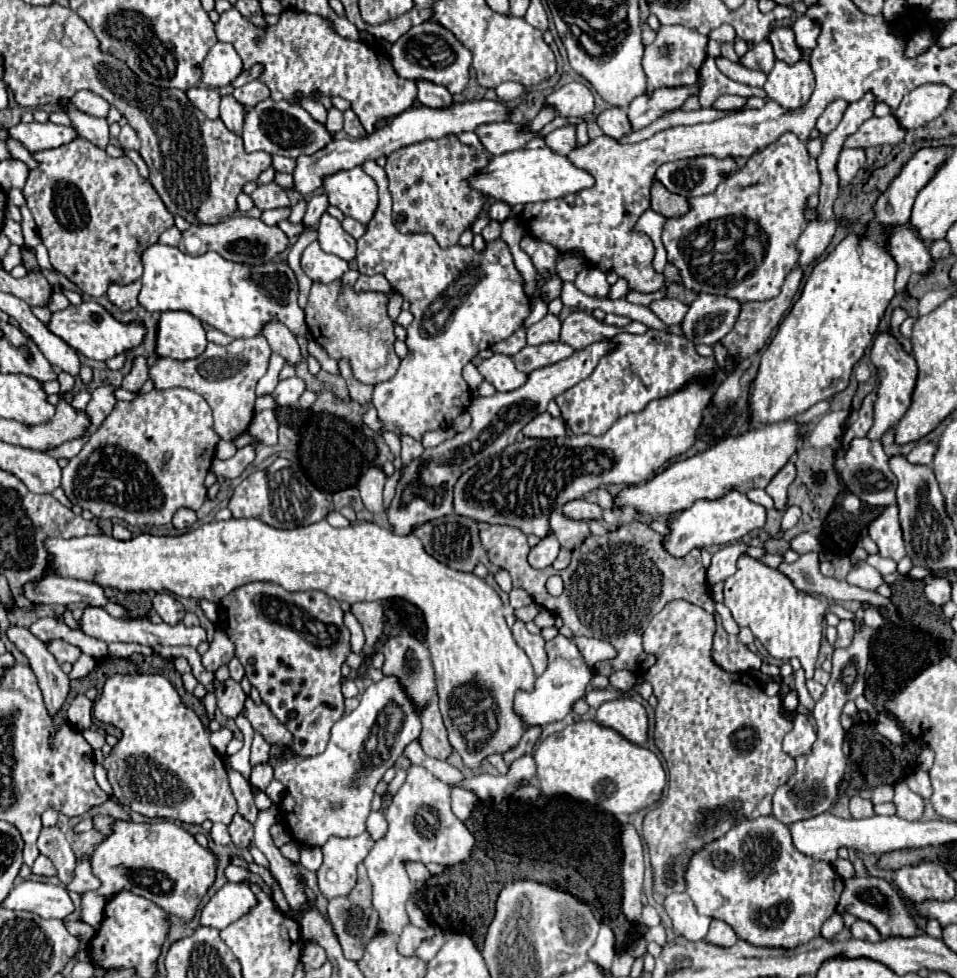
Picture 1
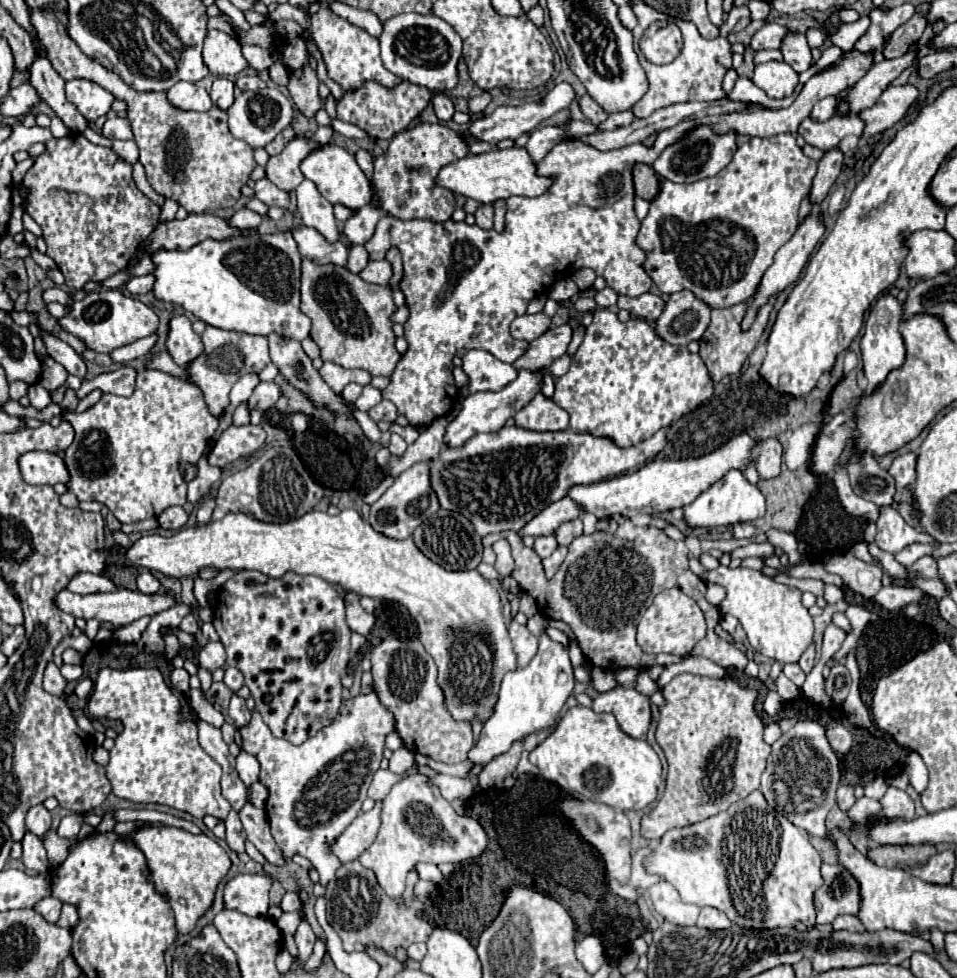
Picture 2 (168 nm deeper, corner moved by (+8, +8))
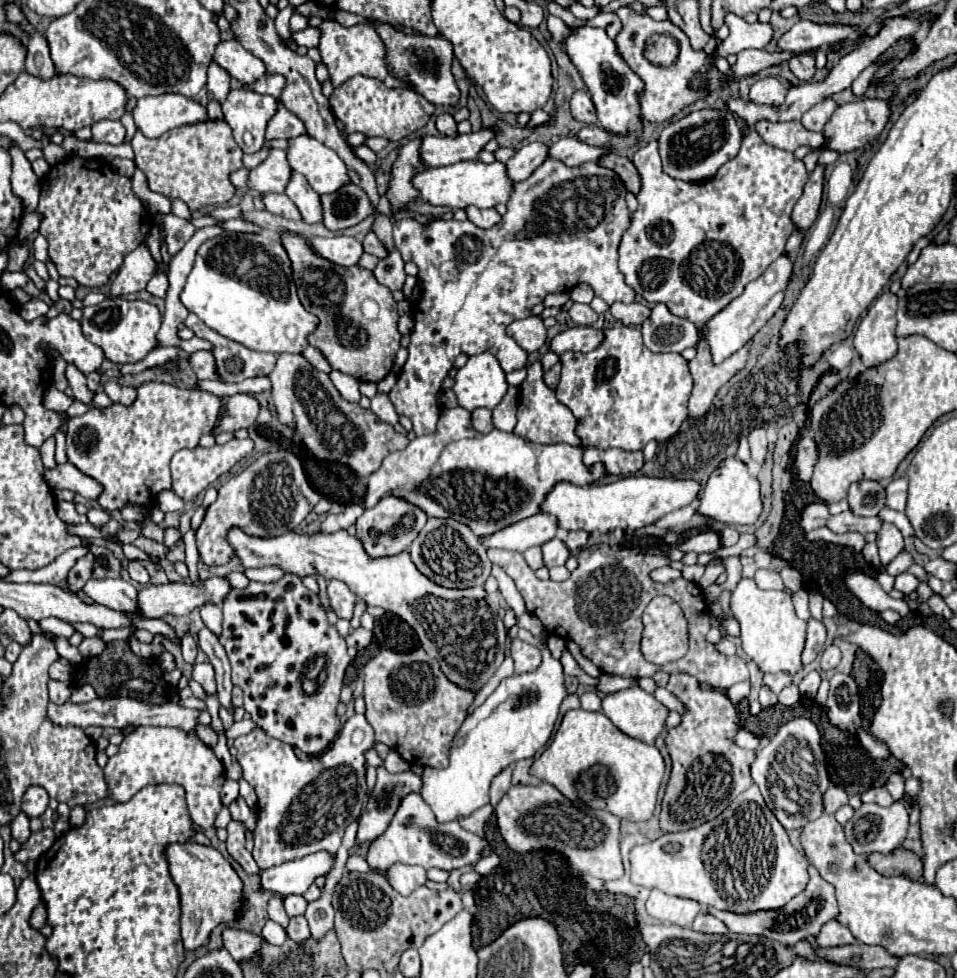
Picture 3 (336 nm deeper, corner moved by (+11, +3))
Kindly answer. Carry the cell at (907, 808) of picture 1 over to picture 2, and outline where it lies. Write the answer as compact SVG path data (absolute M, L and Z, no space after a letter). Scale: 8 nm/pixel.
M888 786L888 792L884 794L882 802L882 816L886 818L894 818L894 816L902 816L902 818L914 818L914 802L912 798L896 788L896 786Z

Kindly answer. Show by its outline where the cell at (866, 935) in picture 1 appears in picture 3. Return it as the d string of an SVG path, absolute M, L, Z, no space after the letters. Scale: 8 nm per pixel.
M827 921L821 927L815 941L817 941L819 949L829 949L829 947L837 947L837 945L851 945L851 943L855 943L855 937L851 935L851 931L845 925L841 925L837 921Z

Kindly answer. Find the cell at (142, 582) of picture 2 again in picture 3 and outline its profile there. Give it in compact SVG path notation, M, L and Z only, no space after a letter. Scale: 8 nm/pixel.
M129 561L127 571L129 571L131 579L137 581L137 583L147 583L149 581L149 573L147 573L147 569L139 561Z

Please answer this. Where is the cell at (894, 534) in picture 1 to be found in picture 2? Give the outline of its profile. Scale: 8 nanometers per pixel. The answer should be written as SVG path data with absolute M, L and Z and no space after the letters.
M880 506L880 516L876 520L876 544L890 552L896 554L900 552L904 546L910 546L914 542L922 542L922 544L936 544L936 540L932 540L930 536L926 536L926 532L918 532L912 526L908 526L904 522L904 518L898 514L896 508L892 506Z

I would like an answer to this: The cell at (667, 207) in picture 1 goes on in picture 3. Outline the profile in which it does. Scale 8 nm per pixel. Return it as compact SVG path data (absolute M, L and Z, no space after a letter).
M607 153L599 159L599 165L615 171L619 175L619 179L625 183L625 187L631 191L631 193L639 193L639 187L641 187L641 179L639 179L639 173L635 169L635 165L627 159L627 157L621 157L617 153Z

